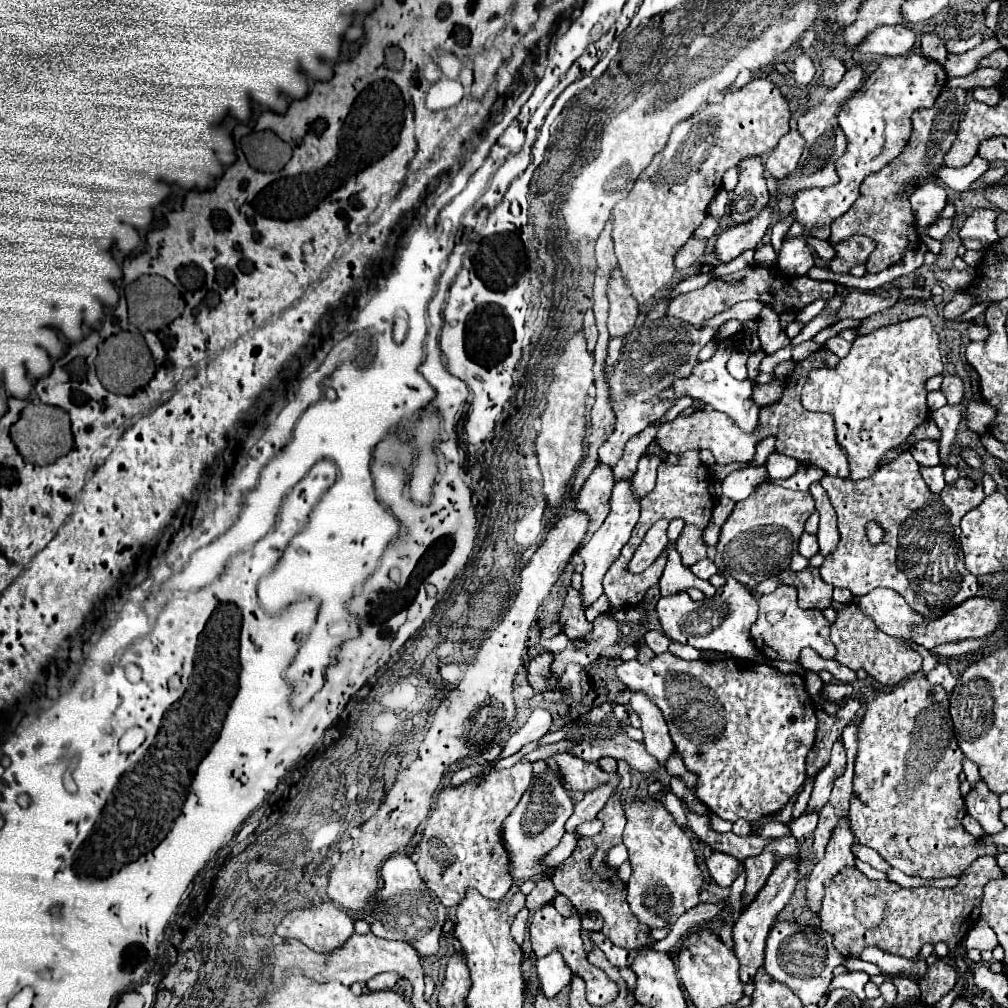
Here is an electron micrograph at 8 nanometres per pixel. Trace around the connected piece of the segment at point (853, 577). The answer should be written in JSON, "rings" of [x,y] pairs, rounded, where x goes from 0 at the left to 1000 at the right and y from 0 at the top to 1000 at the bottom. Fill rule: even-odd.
{"rings":[[[896,448],[888,458],[874,462],[858,476],[846,478],[822,470],[814,474],[813,480],[820,486],[822,496],[830,508],[832,540],[824,550],[818,552],[818,558],[813,565],[816,577],[828,583],[840,583],[847,592],[861,589],[872,581],[884,583],[892,587],[906,605],[910,605],[918,613],[928,613],[969,589],[969,573],[959,567],[955,558],[955,548],[951,542],[951,518],[961,506],[975,498],[977,490],[975,480],[963,474],[949,474],[945,480],[939,480],[934,490],[926,490],[922,488],[910,464],[912,460],[906,456],[906,452],[902,448]],[[864,516],[872,518],[878,528],[876,536],[870,542],[860,536],[860,518]]]}

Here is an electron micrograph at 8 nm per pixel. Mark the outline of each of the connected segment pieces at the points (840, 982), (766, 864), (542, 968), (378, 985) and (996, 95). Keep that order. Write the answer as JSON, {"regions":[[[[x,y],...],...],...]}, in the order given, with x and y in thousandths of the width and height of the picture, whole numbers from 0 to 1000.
{"regions":[[[[840,964],[840,966],[828,968],[824,972],[824,976],[820,978],[818,986],[822,986],[828,980],[842,980],[842,982],[846,982],[850,986],[850,990],[854,992],[854,996],[858,996],[860,990],[858,990],[857,978],[862,972],[863,968],[862,966],[858,966],[858,964]]],[[[759,843],[755,849],[739,853],[741,877],[739,877],[739,883],[735,889],[735,901],[743,899],[747,895],[751,885],[759,879],[767,861],[769,861],[769,851],[765,851],[765,843]]],[[[547,944],[541,950],[533,952],[533,968],[539,986],[551,988],[551,984],[566,974],[566,960],[561,958],[557,944]]],[[[380,964],[380,966],[372,968],[372,970],[368,970],[368,972],[364,974],[364,980],[366,980],[368,984],[372,984],[372,982],[388,982],[388,980],[394,976],[394,972],[396,972],[394,966]]],[[[983,85],[983,87],[977,87],[977,89],[965,89],[965,95],[971,99],[971,101],[975,101],[975,103],[979,103],[979,105],[987,105],[989,101],[991,101],[991,97],[993,97],[993,91],[991,91],[991,87],[987,87],[987,85]]]]}

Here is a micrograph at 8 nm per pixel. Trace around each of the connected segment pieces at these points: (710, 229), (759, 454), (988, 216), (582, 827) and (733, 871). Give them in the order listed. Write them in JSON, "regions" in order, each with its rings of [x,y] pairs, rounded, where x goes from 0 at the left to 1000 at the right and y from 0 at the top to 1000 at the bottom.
{"regions":[[[[701,214],[693,224],[691,224],[691,228],[689,228],[689,236],[693,236],[693,238],[697,238],[697,236],[705,236],[707,232],[709,232],[709,228],[713,226],[713,218],[709,218],[709,216],[705,216],[705,214]]],[[[759,435],[757,438],[753,438],[751,440],[751,448],[749,448],[749,460],[751,462],[755,462],[757,460],[757,456],[761,456],[761,452],[765,450],[769,446],[769,435]]],[[[971,206],[963,214],[959,214],[955,226],[953,226],[953,240],[955,244],[963,244],[963,248],[979,248],[985,240],[989,240],[989,228],[987,228],[987,208]]],[[[590,812],[590,813],[584,813],[584,815],[578,815],[572,819],[572,829],[576,831],[584,831],[584,829],[590,829],[596,825],[596,815]]],[[[707,845],[705,849],[699,851],[701,863],[705,863],[705,871],[715,879],[715,881],[723,881],[727,877],[727,873],[737,865],[737,857],[733,857],[729,851],[721,849],[721,847],[713,847]]]]}

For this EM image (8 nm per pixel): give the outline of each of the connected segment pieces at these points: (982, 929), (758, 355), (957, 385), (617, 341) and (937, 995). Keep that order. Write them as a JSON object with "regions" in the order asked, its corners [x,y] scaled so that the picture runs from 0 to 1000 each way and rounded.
{"regions":[[[[971,913],[959,925],[959,929],[955,933],[955,938],[959,942],[963,942],[963,940],[969,940],[969,942],[985,942],[989,938],[989,929],[987,929],[987,925],[975,913]]],[[[755,347],[755,349],[745,349],[743,351],[743,357],[741,357],[741,367],[743,367],[743,377],[745,379],[749,379],[749,375],[751,375],[751,371],[753,371],[753,359],[759,355],[759,349]]],[[[938,371],[934,389],[939,395],[939,401],[951,401],[955,397],[955,377],[949,371]]],[[[604,335],[602,343],[602,355],[600,355],[600,365],[608,363],[616,351],[616,335]]],[[[930,952],[928,956],[922,958],[922,962],[918,964],[920,968],[912,974],[914,980],[914,994],[926,998],[930,996],[939,984],[945,982],[947,974],[949,974],[949,962],[945,958],[941,958],[936,952]]]]}

